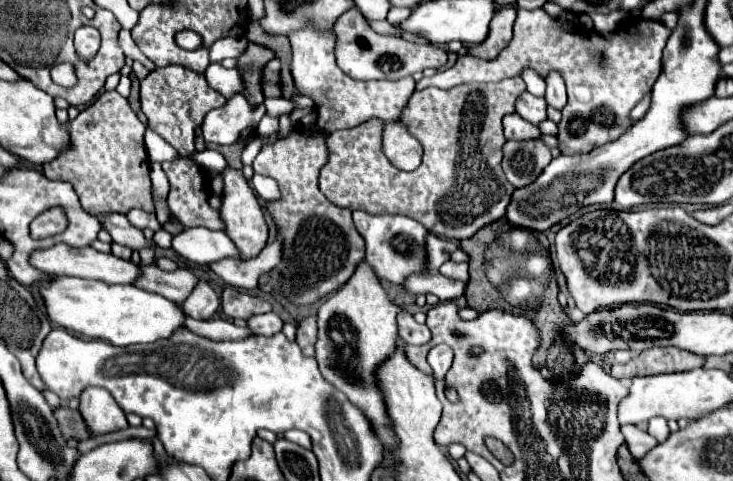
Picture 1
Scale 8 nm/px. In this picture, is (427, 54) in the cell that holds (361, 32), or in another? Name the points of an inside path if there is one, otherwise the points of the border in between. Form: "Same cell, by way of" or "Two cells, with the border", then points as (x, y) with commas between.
Same cell, by way of (412, 47)

